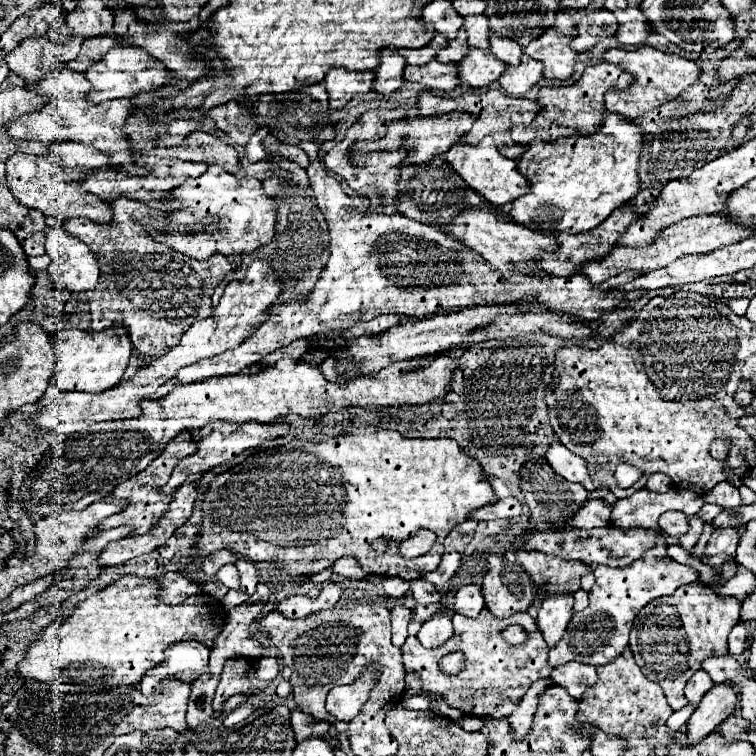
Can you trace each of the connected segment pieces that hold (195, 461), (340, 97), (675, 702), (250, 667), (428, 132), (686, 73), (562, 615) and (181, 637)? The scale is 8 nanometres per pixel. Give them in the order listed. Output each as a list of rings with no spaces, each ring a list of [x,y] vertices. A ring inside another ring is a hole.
[[[216,420],[212,426],[202,428],[202,440],[198,442],[198,452],[196,452],[194,456],[186,456],[186,460],[182,460],[182,462],[174,468],[174,472],[172,472],[170,480],[168,480],[168,484],[162,486],[162,492],[164,492],[164,494],[172,494],[176,488],[180,488],[180,486],[188,480],[188,476],[190,476],[190,478],[196,478],[196,476],[200,476],[200,474],[206,474],[206,472],[210,472],[212,468],[220,466],[222,462],[228,462],[232,456],[238,456],[238,454],[242,454],[242,452],[248,450],[248,448],[262,446],[266,440],[274,440],[274,438],[282,436],[284,432],[280,432],[280,430],[284,430],[284,428],[280,428],[278,424],[274,424],[274,428],[272,428],[272,426],[254,424],[254,422],[250,422],[250,424],[226,424],[226,422],[222,422],[222,420]]]
[[[332,68],[324,78],[326,90],[330,94],[330,108],[342,110],[356,92],[370,92],[374,78],[376,78],[374,72],[342,72],[342,68]]]
[[[701,582],[680,586],[672,596],[658,598],[660,606],[668,604],[674,610],[642,610],[630,632],[630,650],[634,652],[636,664],[648,680],[662,686],[664,696],[672,710],[680,710],[688,704],[684,686],[692,678],[700,664],[710,656],[728,654],[728,632],[740,622],[738,600],[722,600],[714,591]]]
[[[230,658],[227,660],[216,688],[212,708],[216,712],[224,710],[224,702],[230,696],[244,694],[244,696],[254,696],[260,694],[268,682],[258,682],[256,678],[256,668],[254,662],[248,658]]]
[[[452,112],[452,114],[444,114],[444,116],[436,116],[436,118],[408,118],[408,120],[391,121],[386,123],[386,138],[378,140],[378,150],[396,150],[398,146],[402,146],[402,136],[406,136],[404,144],[410,146],[410,154],[408,154],[408,164],[426,164],[428,160],[432,160],[434,156],[440,156],[444,152],[448,152],[448,148],[466,132],[470,132],[474,124],[474,116],[468,112]]]
[[[640,46],[634,52],[614,48],[614,50],[608,50],[604,54],[604,60],[620,64],[622,68],[626,68],[628,72],[632,72],[636,76],[636,82],[632,84],[630,90],[622,92],[620,96],[606,96],[606,110],[616,112],[616,114],[620,114],[620,116],[624,116],[628,120],[640,118],[640,116],[644,116],[646,112],[654,110],[656,106],[660,106],[664,102],[678,100],[680,94],[688,86],[692,86],[696,82],[696,78],[700,76],[700,72],[702,72],[698,62],[686,60],[682,56],[676,56],[676,54],[664,54],[664,52],[660,52],[656,48],[650,48],[650,46]],[[636,64],[638,64],[638,70],[636,70]]]
[[[548,596],[544,598],[538,614],[536,614],[536,626],[542,632],[546,646],[554,648],[558,640],[562,638],[570,618],[572,618],[572,596]]]
[[[126,578],[116,584],[98,590],[88,600],[80,602],[70,618],[56,620],[44,628],[42,636],[28,648],[26,658],[18,664],[18,674],[38,682],[66,682],[66,684],[106,684],[106,686],[136,686],[144,674],[164,662],[164,650],[176,642],[196,640],[208,648],[214,648],[216,636],[226,624],[226,610],[220,600],[206,592],[192,594],[182,604],[164,604],[158,598],[156,578]]]

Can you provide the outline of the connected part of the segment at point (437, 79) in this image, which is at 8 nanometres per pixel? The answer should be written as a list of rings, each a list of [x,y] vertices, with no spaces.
[[[432,60],[430,64],[424,66],[406,66],[404,80],[418,82],[430,90],[442,92],[452,92],[456,86],[460,86],[456,64],[442,64],[438,60]]]

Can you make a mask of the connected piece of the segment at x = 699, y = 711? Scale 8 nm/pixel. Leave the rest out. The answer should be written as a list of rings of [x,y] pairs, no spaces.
[[[716,684],[688,720],[688,742],[698,744],[714,732],[738,706],[738,690],[732,684]]]

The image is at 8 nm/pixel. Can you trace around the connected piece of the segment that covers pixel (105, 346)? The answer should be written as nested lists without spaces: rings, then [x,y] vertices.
[[[112,326],[102,332],[60,330],[54,336],[54,350],[58,360],[52,384],[58,392],[104,392],[108,388],[114,388],[122,380],[122,374],[128,368],[128,360],[132,354],[132,344],[122,326]]]

